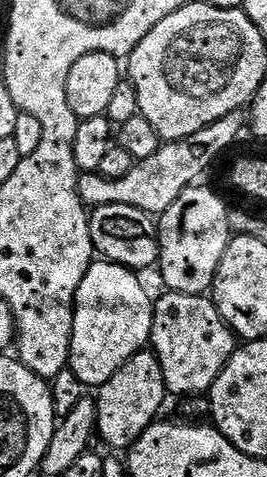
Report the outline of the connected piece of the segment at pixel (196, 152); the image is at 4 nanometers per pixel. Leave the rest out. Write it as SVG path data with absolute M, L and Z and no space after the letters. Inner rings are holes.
M231 110L224 118L196 130L188 138L180 138L159 143L152 155L135 162L122 178L109 180L97 172L84 172L78 178L78 197L80 202L90 210L108 204L135 207L147 214L161 214L168 210L173 200L186 188L198 180L197 176L233 142L238 131L244 128L244 120Z

